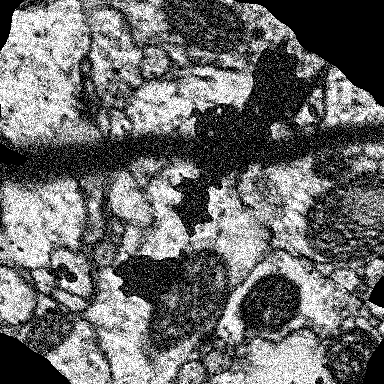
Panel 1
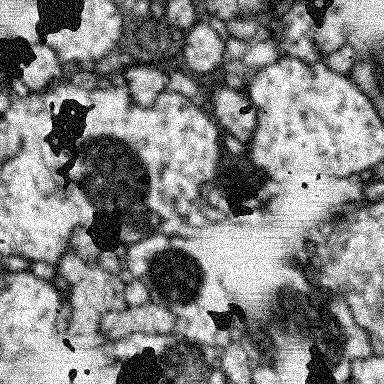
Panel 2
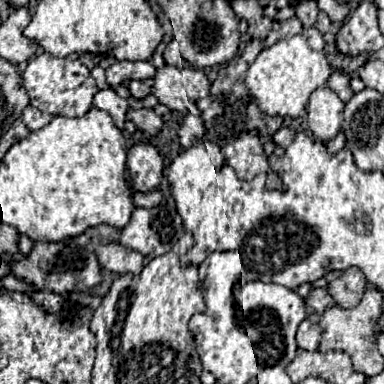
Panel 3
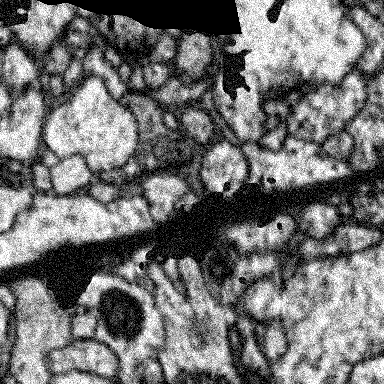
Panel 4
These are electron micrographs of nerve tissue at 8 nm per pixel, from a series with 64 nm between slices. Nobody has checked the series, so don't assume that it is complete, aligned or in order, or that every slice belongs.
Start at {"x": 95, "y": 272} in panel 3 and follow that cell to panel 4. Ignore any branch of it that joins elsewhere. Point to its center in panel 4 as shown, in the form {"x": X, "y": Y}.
{"x": 317, "y": 217}

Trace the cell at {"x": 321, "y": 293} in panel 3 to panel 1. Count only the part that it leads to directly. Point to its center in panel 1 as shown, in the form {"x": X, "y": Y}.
{"x": 215, "y": 361}

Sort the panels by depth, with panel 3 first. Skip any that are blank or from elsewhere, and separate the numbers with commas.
3, 2, 1, 4

